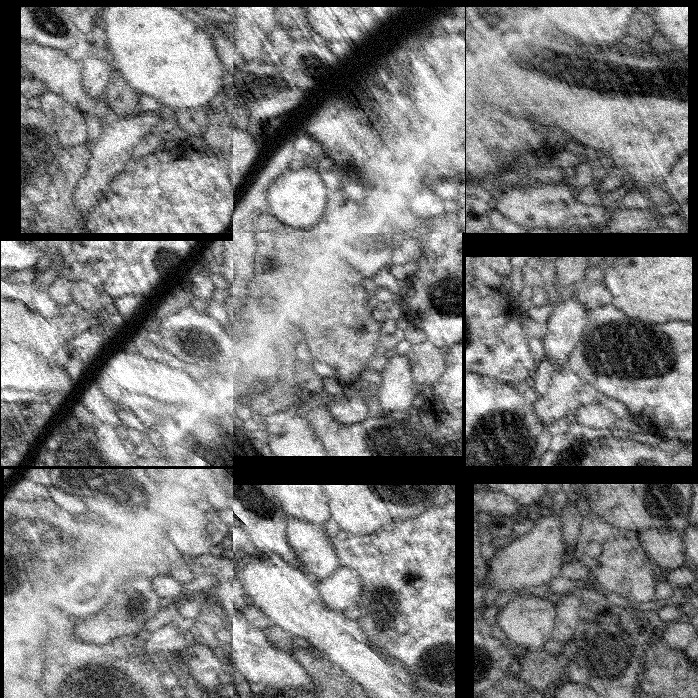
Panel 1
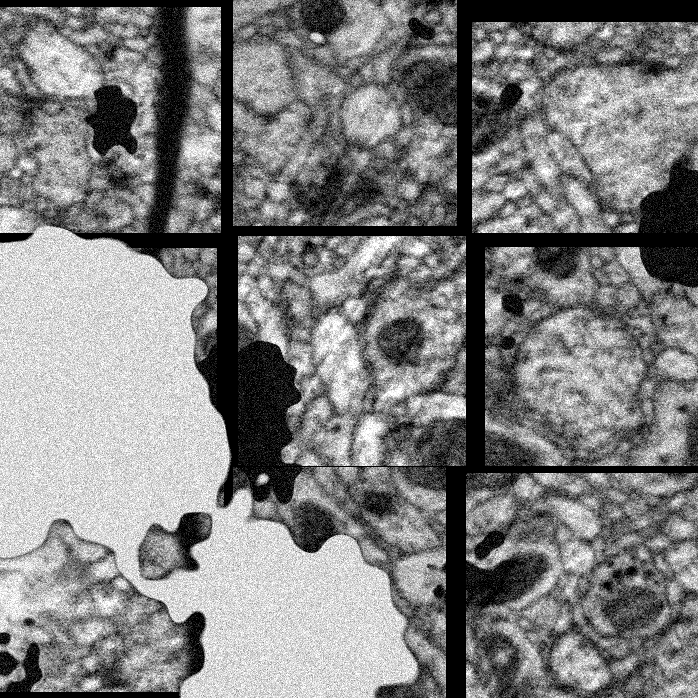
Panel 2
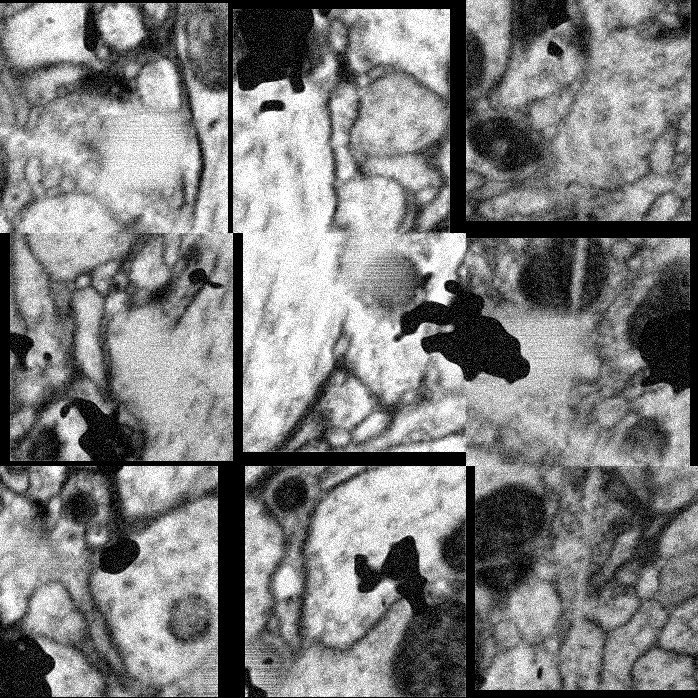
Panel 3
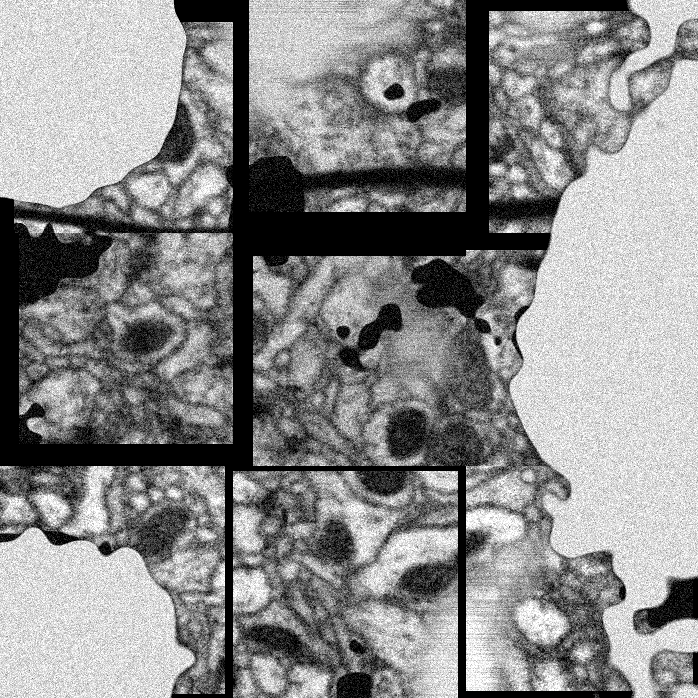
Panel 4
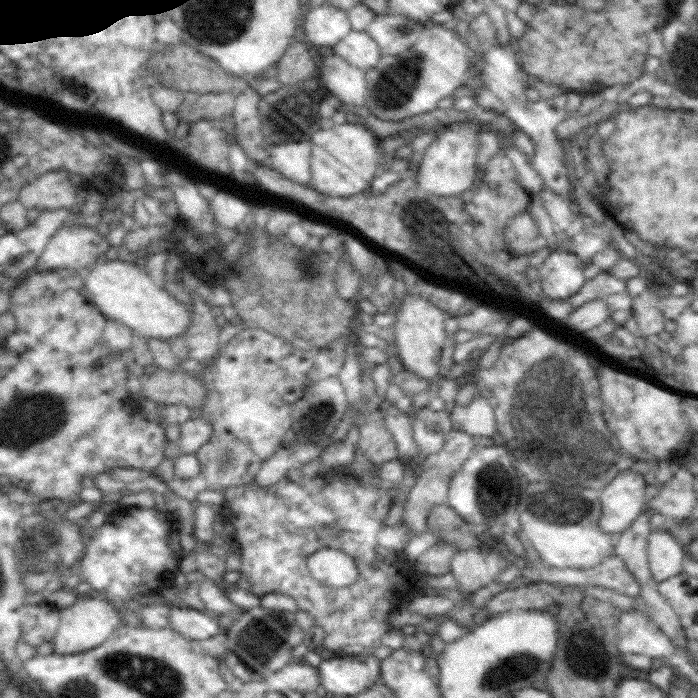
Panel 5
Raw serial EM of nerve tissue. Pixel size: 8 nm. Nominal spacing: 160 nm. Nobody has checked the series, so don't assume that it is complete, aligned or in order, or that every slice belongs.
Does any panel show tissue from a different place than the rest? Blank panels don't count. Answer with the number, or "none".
3

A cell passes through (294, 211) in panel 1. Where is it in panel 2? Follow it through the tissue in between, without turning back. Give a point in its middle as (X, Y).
(370, 114)

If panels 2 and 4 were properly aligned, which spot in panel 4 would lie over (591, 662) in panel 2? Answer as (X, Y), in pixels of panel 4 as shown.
(565, 621)

